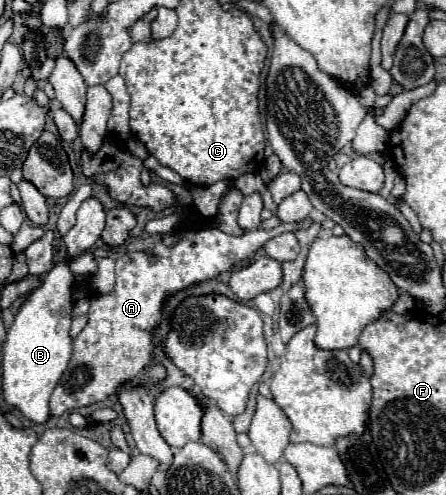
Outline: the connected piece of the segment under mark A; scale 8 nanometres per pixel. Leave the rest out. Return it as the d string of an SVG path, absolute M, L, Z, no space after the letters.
M303 221L301 225L283 223L277 229L249 231L241 237L227 235L215 227L185 229L179 233L181 241L171 247L171 257L151 257L149 253L127 253L119 257L115 263L115 289L111 293L91 297L89 321L79 337L73 339L73 357L49 401L51 417L61 417L67 411L107 399L149 365L153 349L151 331L159 323L161 303L167 295L173 295L193 283L217 277L233 263L251 257L271 237L297 227L307 227L309 223L311 221Z

